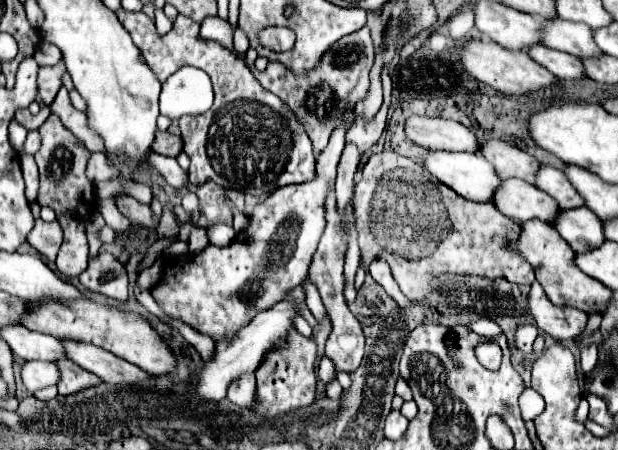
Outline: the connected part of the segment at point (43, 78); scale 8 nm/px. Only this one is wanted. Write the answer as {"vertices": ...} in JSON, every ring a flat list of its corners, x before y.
{"vertices":[[57,64,57,66,45,66,39,70,39,94,41,94,41,100,49,106,59,88,61,88,61,76,65,72,65,66,63,64]]}

